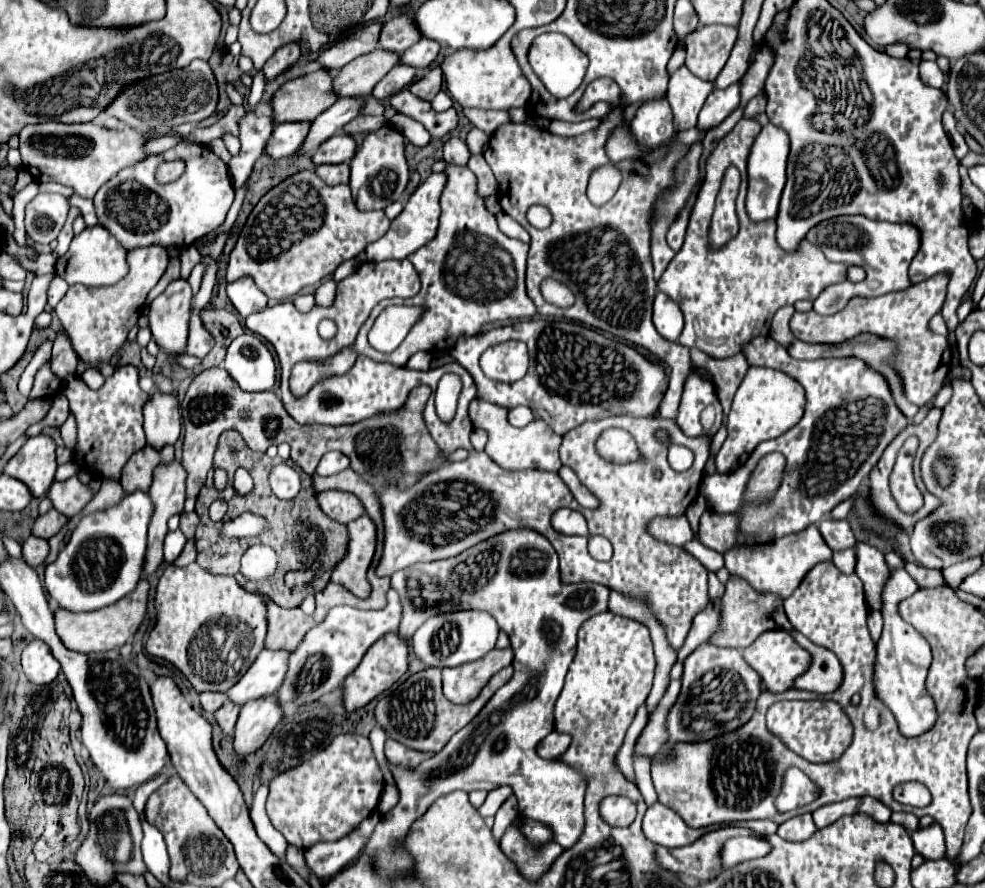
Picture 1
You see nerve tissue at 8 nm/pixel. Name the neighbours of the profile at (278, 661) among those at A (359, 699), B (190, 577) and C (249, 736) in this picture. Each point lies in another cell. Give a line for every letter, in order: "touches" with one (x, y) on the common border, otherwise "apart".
A: apart
B: touches (246, 671)
C: touches (258, 698)

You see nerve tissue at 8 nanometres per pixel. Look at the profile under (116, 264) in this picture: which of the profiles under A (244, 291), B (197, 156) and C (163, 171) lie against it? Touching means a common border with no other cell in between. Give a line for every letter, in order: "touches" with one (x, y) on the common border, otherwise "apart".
A: apart
B: touches (113, 237)
C: apart

